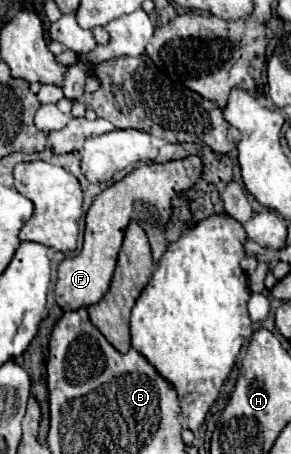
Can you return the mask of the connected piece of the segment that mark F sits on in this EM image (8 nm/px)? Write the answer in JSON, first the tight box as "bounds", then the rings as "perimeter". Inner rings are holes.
{"bounds":[54,156,202,310],"perimeter":[[[188,156],[182,160],[174,162],[164,162],[164,164],[144,164],[126,174],[122,180],[114,182],[108,186],[102,194],[98,194],[92,202],[92,206],[86,212],[86,230],[84,230],[84,246],[78,256],[66,258],[58,266],[58,280],[54,288],[54,298],[56,304],[64,310],[78,310],[82,306],[92,306],[96,304],[110,288],[110,280],[116,268],[118,252],[122,246],[122,236],[130,220],[138,220],[142,228],[148,234],[148,240],[152,244],[152,254],[154,260],[158,262],[160,256],[166,250],[166,238],[162,228],[170,220],[172,208],[170,200],[192,186],[196,178],[202,172],[202,160],[198,156]],[[138,204],[144,206],[144,216],[138,214]],[[154,206],[154,208],[152,208]],[[154,210],[154,214],[152,214]]]}

